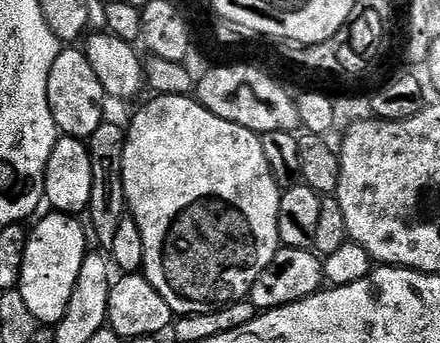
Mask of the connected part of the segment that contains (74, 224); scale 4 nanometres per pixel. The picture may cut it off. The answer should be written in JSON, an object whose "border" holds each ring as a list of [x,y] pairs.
{"border":[[[47,213],[35,228],[30,228],[17,290],[21,297],[25,297],[29,313],[33,313],[40,325],[59,324],[69,309],[83,259],[89,253],[87,235],[79,221],[74,215]]]}

